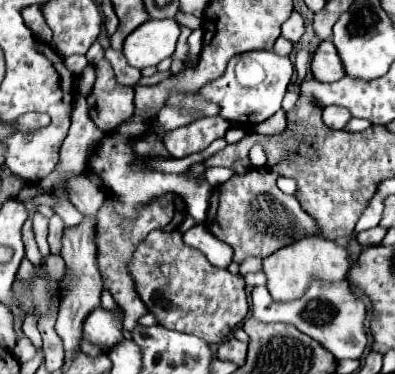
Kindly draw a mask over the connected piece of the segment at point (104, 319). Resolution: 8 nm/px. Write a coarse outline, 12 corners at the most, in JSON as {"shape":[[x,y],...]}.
{"shape":[[97,306],[83,322],[81,350],[107,354],[123,340],[121,306]]}

